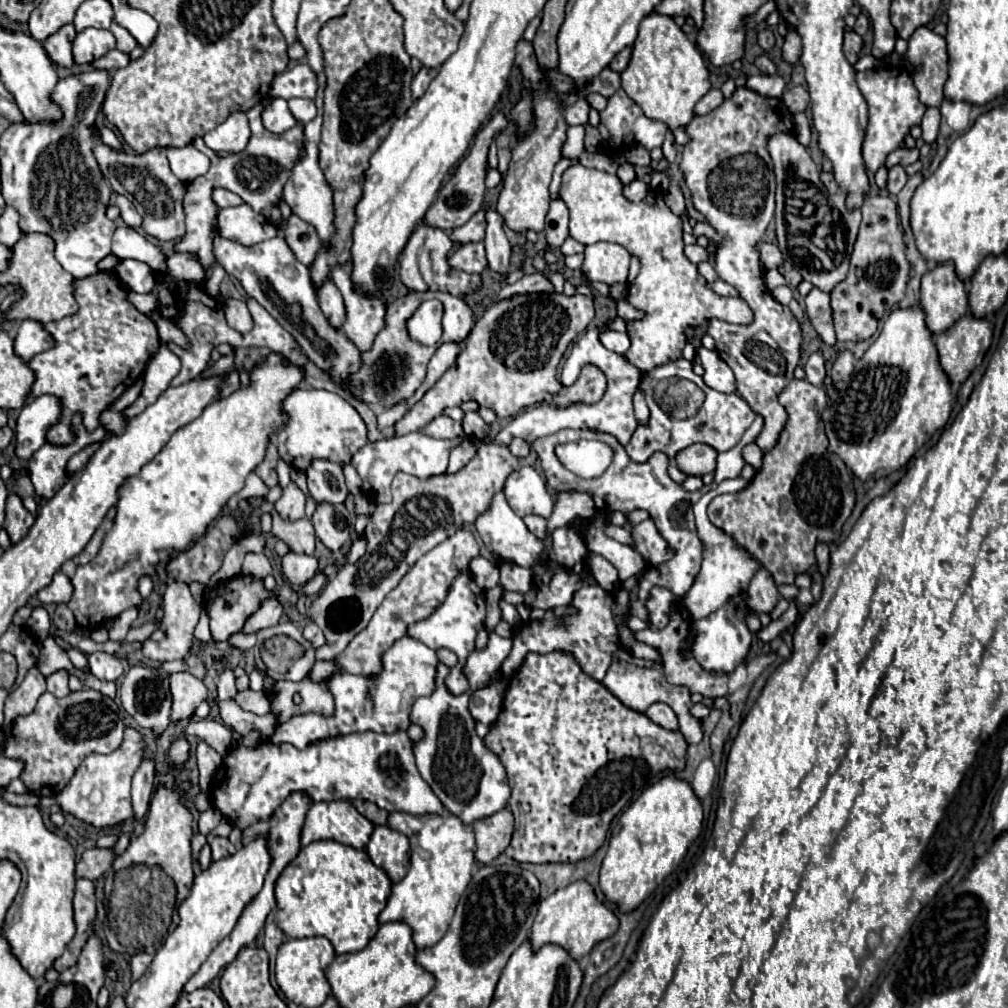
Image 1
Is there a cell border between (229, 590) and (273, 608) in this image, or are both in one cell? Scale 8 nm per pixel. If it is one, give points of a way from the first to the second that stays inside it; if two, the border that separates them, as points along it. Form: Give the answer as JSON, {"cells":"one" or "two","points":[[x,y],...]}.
{"cells":"two","points":[[242,632],[245,622],[253,614],[255,614],[255,612],[257,612],[259,608],[261,608],[263,602],[266,602],[269,598],[277,599]]}

